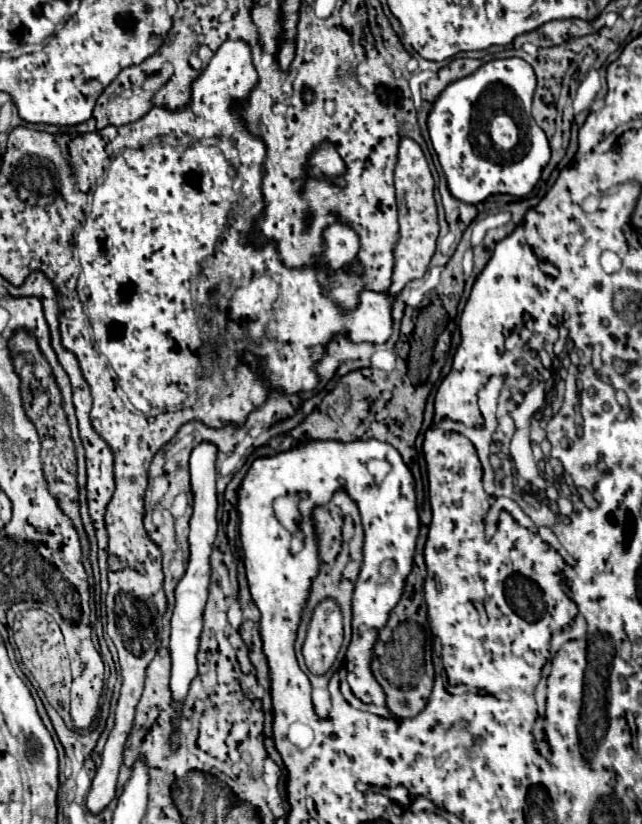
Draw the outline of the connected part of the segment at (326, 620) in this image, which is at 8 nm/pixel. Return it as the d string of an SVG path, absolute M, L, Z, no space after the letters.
M323 599L315 609L311 625L307 627L307 639L303 643L302 654L313 675L323 675L333 665L339 647L343 643L341 611L335 599Z

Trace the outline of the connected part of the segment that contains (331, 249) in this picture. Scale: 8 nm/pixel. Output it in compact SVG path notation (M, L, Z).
M333 225L323 233L325 241L327 241L327 251L325 251L325 261L331 269L337 269L345 263L351 263L357 249L359 249L359 241L357 235L341 225Z

